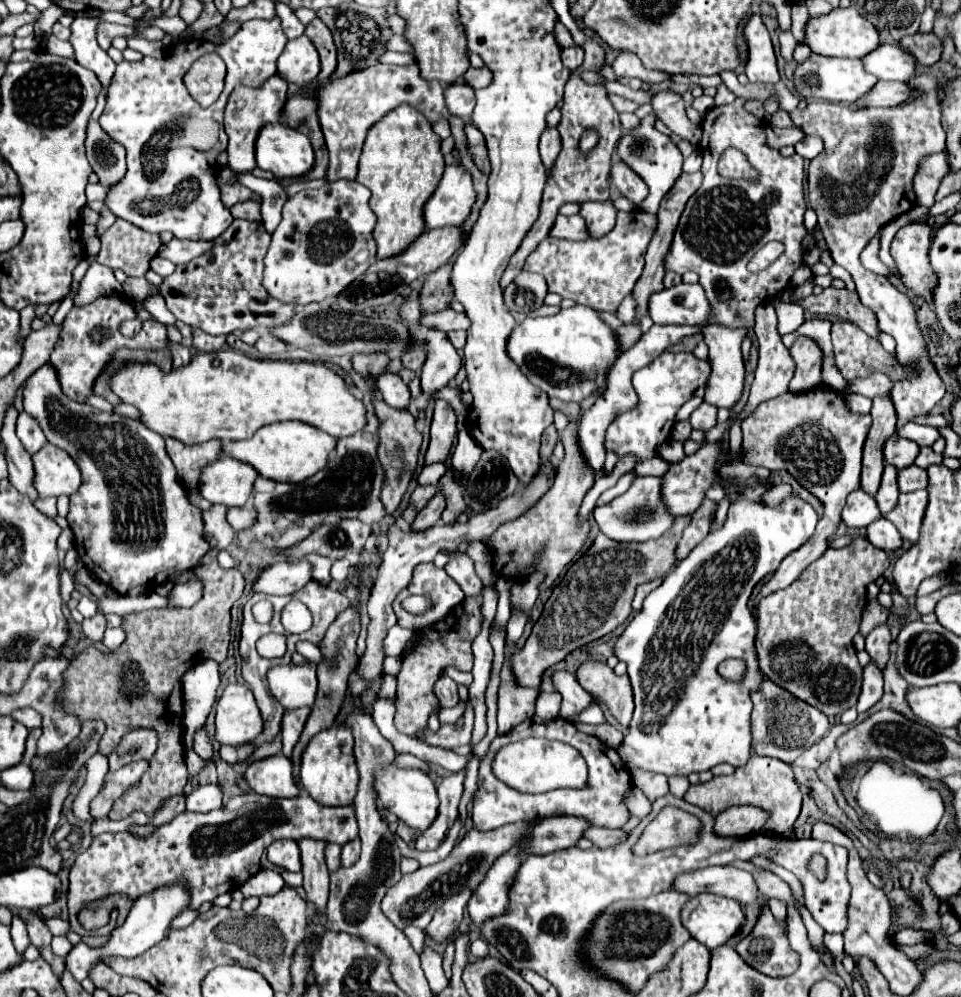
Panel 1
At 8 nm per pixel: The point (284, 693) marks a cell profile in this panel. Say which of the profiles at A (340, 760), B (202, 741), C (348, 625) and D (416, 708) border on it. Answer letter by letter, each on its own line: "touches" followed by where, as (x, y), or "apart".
A: apart
B: apart
C: touches (317, 686)
D: apart

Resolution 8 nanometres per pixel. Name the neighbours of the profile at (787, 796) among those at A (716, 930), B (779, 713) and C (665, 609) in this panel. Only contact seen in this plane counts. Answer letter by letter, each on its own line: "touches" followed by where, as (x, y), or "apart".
A: apart
B: touches (772, 757)
C: touches (745, 763)

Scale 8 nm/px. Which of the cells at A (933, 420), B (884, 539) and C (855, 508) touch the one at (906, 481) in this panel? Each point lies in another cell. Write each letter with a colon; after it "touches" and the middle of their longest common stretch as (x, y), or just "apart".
A: apart
B: apart
C: apart

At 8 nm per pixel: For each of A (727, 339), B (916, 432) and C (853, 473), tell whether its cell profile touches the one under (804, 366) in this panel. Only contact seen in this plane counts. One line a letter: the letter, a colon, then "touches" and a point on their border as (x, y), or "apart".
A: apart
B: apart
C: touches (803, 391)

